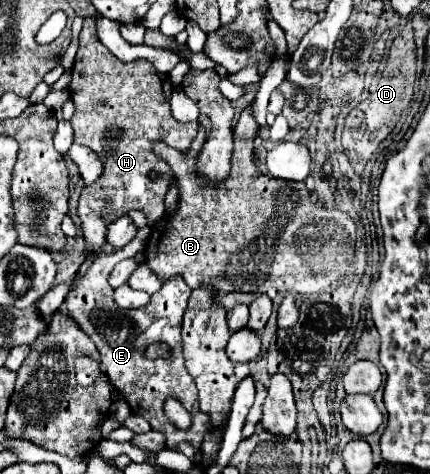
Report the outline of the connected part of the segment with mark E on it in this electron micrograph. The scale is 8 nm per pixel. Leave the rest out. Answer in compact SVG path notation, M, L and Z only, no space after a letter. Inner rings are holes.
M149 227L137 231L135 239L127 247L113 253L99 253L97 257L87 259L65 297L65 305L69 315L97 345L101 353L103 371L107 373L111 385L123 393L131 411L135 415L145 417L151 429L163 431L167 435L169 449L177 447L183 441L199 447L205 433L209 433L211 423L209 423L209 415L197 409L195 383L183 365L183 353L181 353L181 321L187 309L187 301L191 297L191 289L185 285L185 281L181 281L181 277L173 277L155 295L151 295L151 301L145 307L125 311L117 307L117 303L113 301L113 289L107 283L107 277L113 271L113 267L119 261L134 258L145 248L147 239L149 239ZM151 343L165 343L171 351L171 362L163 359L155 361L145 359L145 347L149 347ZM167 397L177 397L185 409L193 411L193 421L189 429L181 431L177 427L165 427L163 405Z

